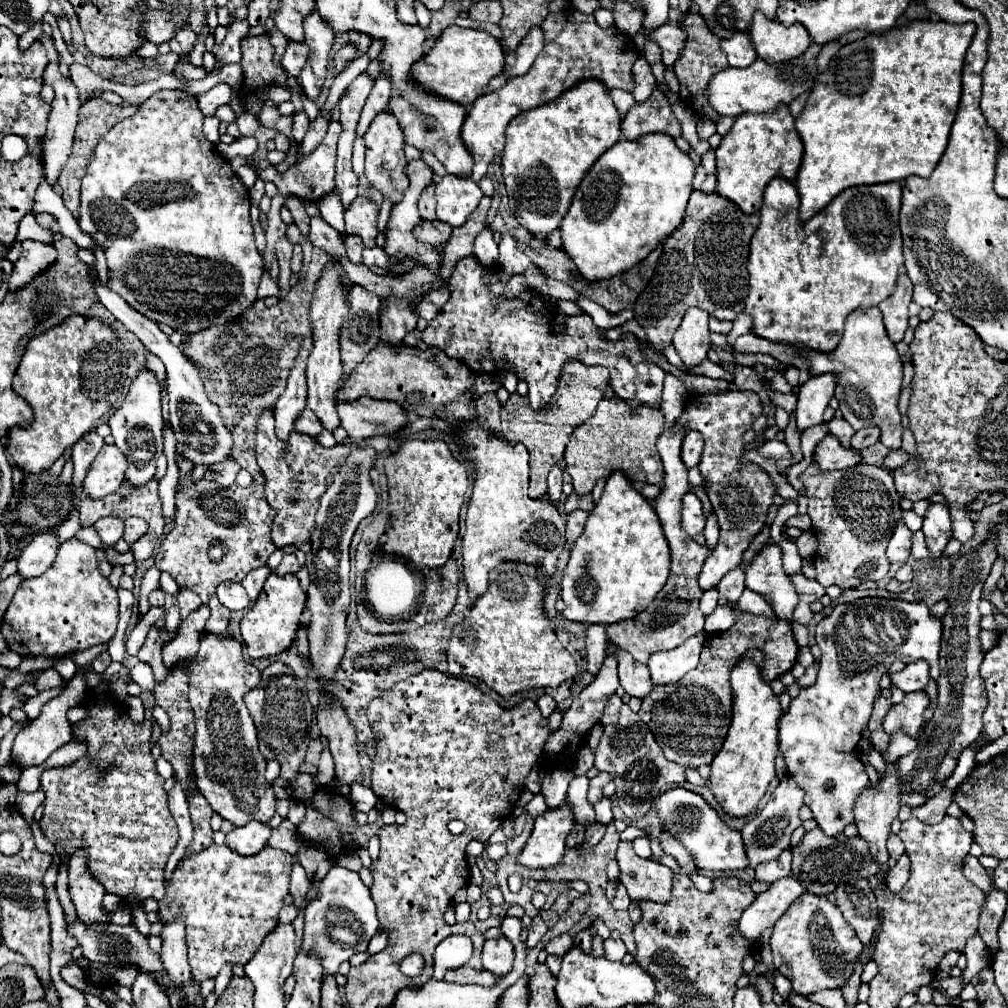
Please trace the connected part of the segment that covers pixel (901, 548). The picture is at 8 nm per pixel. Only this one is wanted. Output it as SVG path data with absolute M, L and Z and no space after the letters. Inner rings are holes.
M900 521L894 529L894 535L888 543L888 559L892 563L904 563L910 555L910 539L912 539L912 531L906 527L904 521Z

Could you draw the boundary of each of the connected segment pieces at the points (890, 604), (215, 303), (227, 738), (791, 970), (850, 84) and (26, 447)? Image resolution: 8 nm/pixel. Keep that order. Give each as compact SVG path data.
M872 597L872 599L856 599L854 603L846 603L846 605L836 605L832 609L832 613L822 619L818 625L816 625L816 643L818 647L822 649L822 659L820 659L820 669L818 669L818 679L812 687L806 687L800 691L800 695L796 699L792 699L790 703L790 709L786 715L780 717L780 723L778 723L778 729L780 729L780 751L784 755L784 761L786 761L786 767L788 767L788 773L790 777L806 791L806 805L810 807L810 811L814 813L814 819L818 823L818 827L826 833L826 835L838 835L844 831L846 825L854 823L854 817L852 817L852 807L854 807L854 801L856 797L860 795L860 791L868 785L868 775L864 771L864 765L858 757L858 743L862 739L862 731L866 729L868 721L870 721L870 713L872 713L872 703L874 703L874 697L876 697L876 691L879 690L880 677L890 669L890 663L894 661L904 661L904 663L912 663L912 661L918 661L918 659L924 659L928 661L930 665L930 671L936 673L940 671L938 669L938 651L940 651L940 637L942 637L942 621L940 619L934 619L930 613L928 613L928 607L924 603L906 603L906 601L898 601L898 599L878 599L878 597Z
M162 89L154 93L150 99L142 103L142 107L128 117L126 121L116 123L96 145L92 159L88 161L86 175L82 177L80 189L80 215L76 217L78 227L88 233L96 245L100 245L106 253L108 261L108 289L116 291L124 301L134 307L138 313L144 313L150 321L170 325L176 331L184 333L198 333L212 325L226 325L228 321L240 317L254 301L256 301L256 287L262 277L264 261L254 245L254 231L250 223L250 193L242 185L242 181L232 171L230 163L216 151L216 147L206 141L202 135L202 113L198 109L196 97L180 91Z
M208 631L200 637L198 655L182 661L188 669L190 703L194 709L194 777L198 791L210 807L236 827L248 821L268 823L274 815L274 789L264 781L266 759L256 745L256 727L244 705L244 695L260 683L260 671L244 661L242 645L234 637L218 637Z
M804 893L788 907L788 913L776 921L770 949L776 969L790 979L792 989L802 997L810 997L822 989L840 989L840 985L848 981L852 965L862 953L862 943L834 903L824 895Z
M914 21L906 27L896 27L890 29L884 35L870 35L866 39L860 39L856 43L844 45L838 55L830 61L828 69L818 77L814 89L810 91L804 111L800 113L800 117L796 119L796 131L804 143L804 157L802 157L802 165L796 177L796 189L800 195L800 221L808 221L810 217L814 217L820 209L824 209L840 191L848 189L848 187L856 187L856 185L874 185L874 183L890 183L890 181L904 181L910 175L918 175L918 177L930 177L930 173L934 171L934 167L938 165L946 143L948 143L948 135L950 135L950 127L954 123L956 117L956 109L958 109L958 101L960 101L960 91L962 91L962 65L964 65L964 57L966 57L966 49L974 37L976 25L974 23L966 23L966 25L950 25L944 21Z
M72 315L68 321L62 321L48 333L28 341L12 387L20 397L24 397L28 401L28 405L32 405L34 423L28 429L18 427L18 429L10 431L6 451L12 455L12 461L18 467L22 467L26 473L40 473L40 471L48 469L64 453L64 449L72 447L82 435L86 435L90 429L94 429L102 417L106 417L110 413L114 389L116 389L116 395L120 395L120 397L126 395L128 385L132 383L132 379L138 373L138 371L134 371L134 367L136 367L134 353L126 351L122 341L116 337L114 329L98 317Z

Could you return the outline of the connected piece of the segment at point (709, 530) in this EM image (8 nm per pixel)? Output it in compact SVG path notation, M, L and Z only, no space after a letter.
M710 513L708 521L706 521L706 529L704 529L704 537L706 537L706 547L714 549L718 543L718 523L716 523L716 515Z

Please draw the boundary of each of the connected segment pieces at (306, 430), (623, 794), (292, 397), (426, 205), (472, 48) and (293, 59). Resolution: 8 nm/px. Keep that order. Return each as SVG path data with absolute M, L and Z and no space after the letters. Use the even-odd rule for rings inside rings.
M304 409L304 413L302 413L300 419L296 421L296 429L298 429L300 433L304 433L304 435L312 435L312 437L316 437L324 427L320 427L318 419L314 417L314 413L312 413L310 409Z
M628 705L620 707L620 717L616 725L606 725L604 735L596 747L596 761L594 767L598 771L610 773L612 781L616 783L616 795L614 801L616 805L624 811L628 821L638 821L642 819L656 797L660 793L666 793L670 787L680 785L686 781L684 767L668 761L654 741L654 735L650 733L648 725L640 721L638 713L634 713Z
M312 333L304 337L300 345L300 355L296 359L296 365L290 369L288 383L280 399L274 407L274 419L276 419L276 435L282 441L288 441L290 431L294 429L296 417L306 407L306 363L308 353L312 351Z
M430 185L430 187L424 189L424 193L422 193L420 201L418 201L420 215L422 215L424 219L428 219L428 221L434 221L434 219L436 219L436 215L434 215L434 205L436 205L436 201L434 201L434 185Z
M446 27L432 47L414 67L412 75L418 79L418 85L456 101L460 105L472 105L476 97L482 95L484 87L490 83L492 77L500 75L504 69L504 49L496 37L486 31L478 29L462 29L462 27Z
M290 41L288 49L286 49L284 57L282 57L282 67L288 71L288 75L298 77L300 69L304 69L306 57L308 57L308 45L306 43Z

